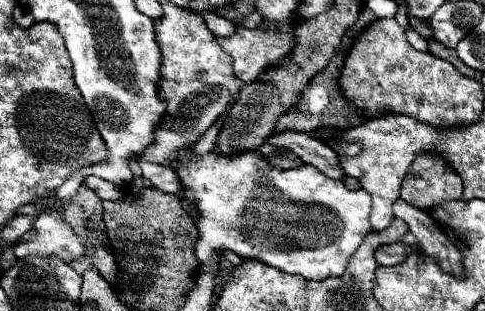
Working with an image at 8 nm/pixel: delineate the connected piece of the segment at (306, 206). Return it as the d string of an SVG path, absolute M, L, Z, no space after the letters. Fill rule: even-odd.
M182 147L176 157L172 159L170 167L178 173L180 177L180 183L182 183L182 189L186 191L186 197L192 199L194 203L194 209L198 211L198 221L196 221L196 239L194 239L194 253L196 253L196 259L198 259L198 265L202 269L202 265L216 265L218 271L216 271L216 277L214 277L214 285L220 285L220 275L222 275L222 263L224 263L224 251L232 251L236 253L238 257L242 259L256 259L256 261L262 261L266 265L272 265L284 273L294 273L294 275L302 275L304 279L326 279L326 277L340 277L348 265L348 259L352 257L352 253L358 249L358 245L364 241L364 237L372 231L372 227L368 225L368 213L370 213L370 195L364 191L364 189L358 189L358 191L350 191L346 189L346 185L342 181L334 181L334 179L328 179L324 173L320 173L316 167L310 167L310 165L302 165L298 169L286 169L286 171L280 171L276 167L272 167L270 163L266 163L266 157L260 153L260 151L244 151L244 153L238 153L238 155L222 155L218 153L216 149L208 151L206 155L198 155L194 153L194 147Z

